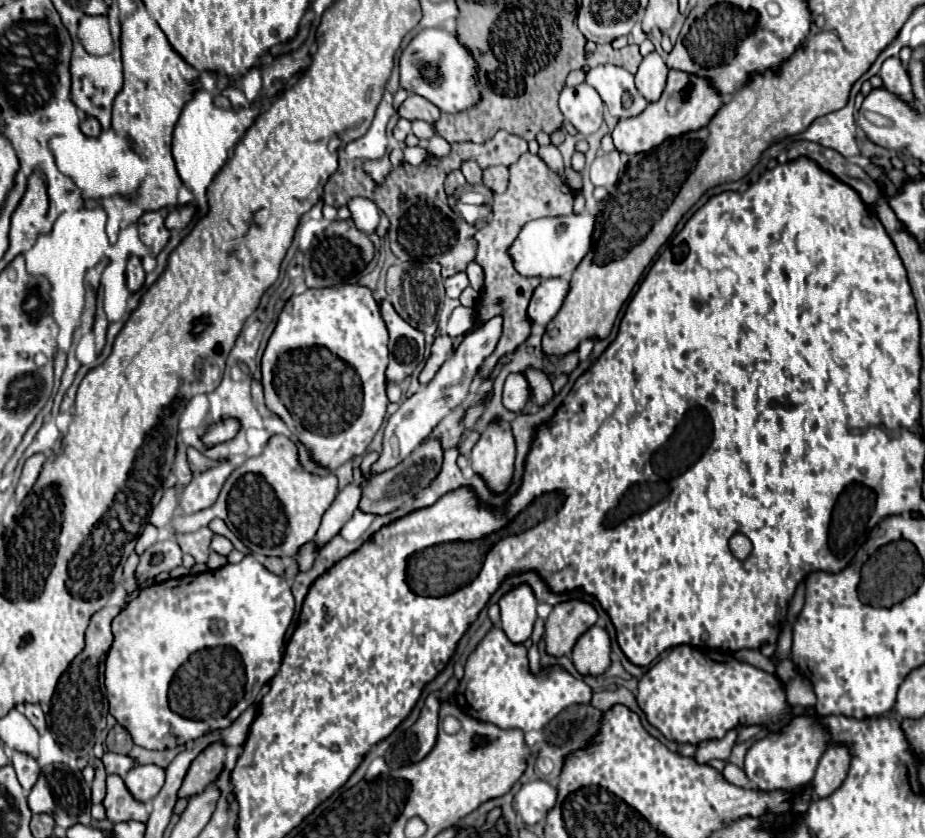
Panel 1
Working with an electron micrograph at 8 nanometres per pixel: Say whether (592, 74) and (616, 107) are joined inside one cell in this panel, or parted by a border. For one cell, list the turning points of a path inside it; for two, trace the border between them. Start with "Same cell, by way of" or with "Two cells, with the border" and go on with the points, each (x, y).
Same cell, by way of (607, 91)

